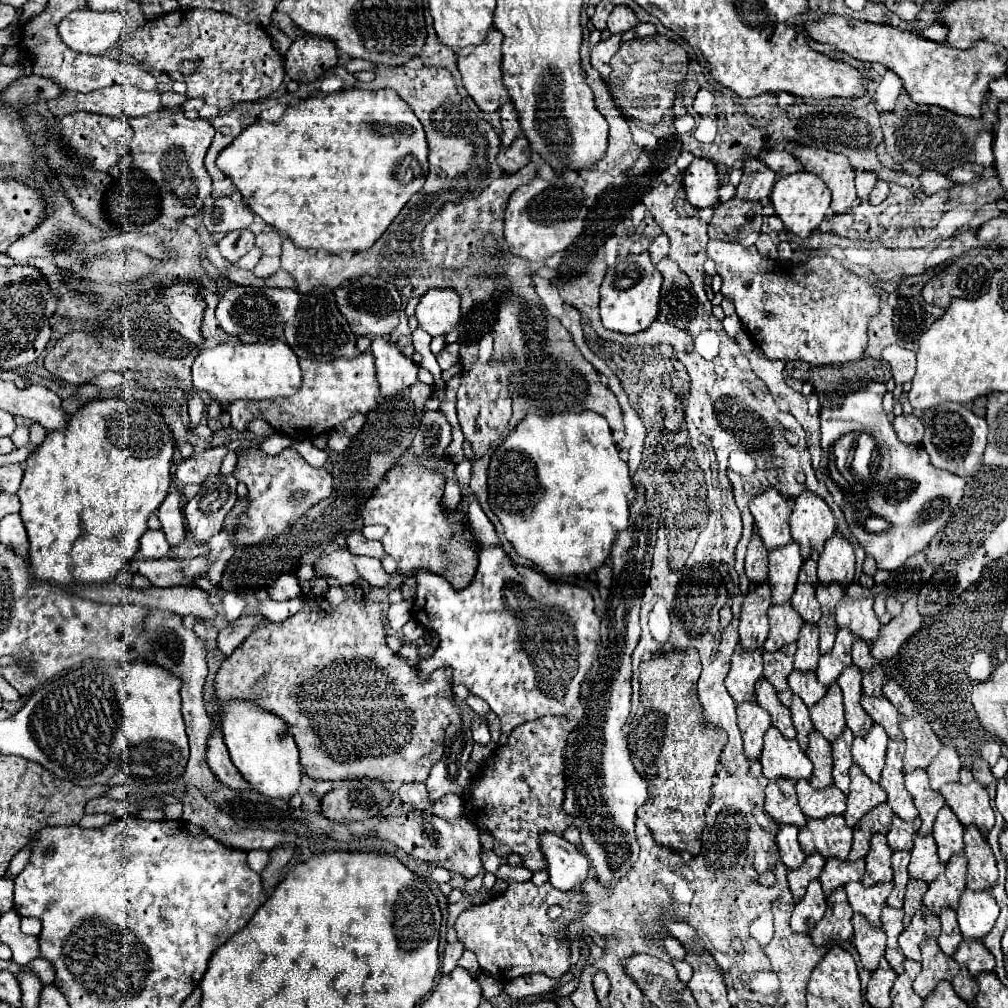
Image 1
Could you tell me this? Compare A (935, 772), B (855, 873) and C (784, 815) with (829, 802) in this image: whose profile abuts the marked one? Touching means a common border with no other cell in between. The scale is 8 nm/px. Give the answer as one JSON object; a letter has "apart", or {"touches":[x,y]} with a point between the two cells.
{"A":"apart","B":"apart","C":{"touches":[798,801]}}

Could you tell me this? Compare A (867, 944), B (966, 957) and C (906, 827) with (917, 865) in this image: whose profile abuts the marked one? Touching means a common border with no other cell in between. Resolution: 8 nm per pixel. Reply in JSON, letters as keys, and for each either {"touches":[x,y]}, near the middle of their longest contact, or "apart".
{"A":"apart","B":"apart","C":{"touches":[913,840]}}

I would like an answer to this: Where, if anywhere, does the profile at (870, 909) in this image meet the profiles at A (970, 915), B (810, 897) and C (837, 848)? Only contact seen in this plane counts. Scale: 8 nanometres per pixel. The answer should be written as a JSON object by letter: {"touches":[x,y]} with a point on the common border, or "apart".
{"A":"apart","B":"apart","C":"apart"}

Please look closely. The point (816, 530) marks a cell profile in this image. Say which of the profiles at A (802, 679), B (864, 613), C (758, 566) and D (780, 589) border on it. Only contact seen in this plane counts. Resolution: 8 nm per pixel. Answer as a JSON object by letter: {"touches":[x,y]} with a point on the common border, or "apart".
{"A":"apart","B":"apart","C":"apart","D":{"touches":[799,548]}}

